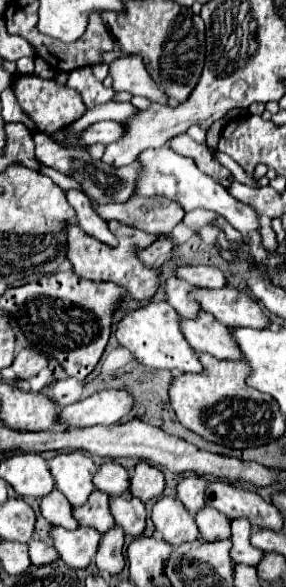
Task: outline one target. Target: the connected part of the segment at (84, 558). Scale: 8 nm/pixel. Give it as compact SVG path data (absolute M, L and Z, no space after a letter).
M52 527L50 539L54 541L54 549L58 557L68 567L84 569L94 559L102 535L92 527L76 527L72 531L62 527Z

